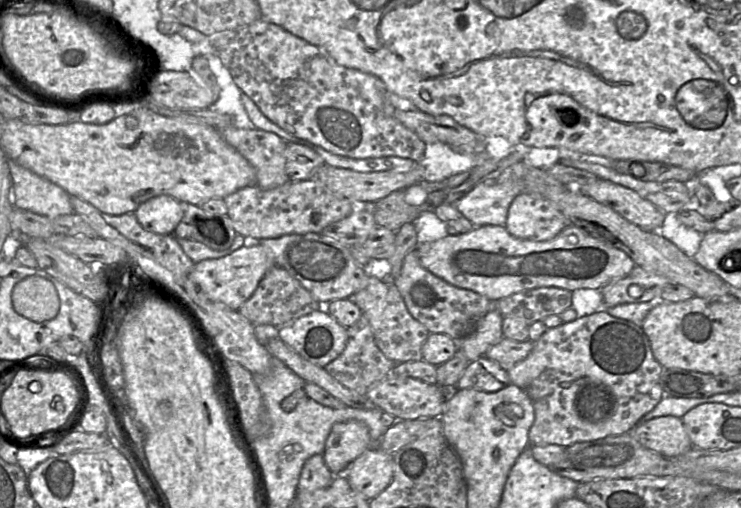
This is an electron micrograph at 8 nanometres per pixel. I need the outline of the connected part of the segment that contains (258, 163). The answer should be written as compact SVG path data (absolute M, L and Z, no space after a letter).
M226 127L218 131L252 165L257 186L268 190L289 181L285 171L287 142L282 138L255 128Z

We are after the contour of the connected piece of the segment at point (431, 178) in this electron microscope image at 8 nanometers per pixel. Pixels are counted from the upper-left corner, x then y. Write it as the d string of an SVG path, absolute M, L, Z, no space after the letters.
M428 143L422 159L417 163L425 171L425 182L443 181L463 171L471 171L480 162L454 151L443 143Z

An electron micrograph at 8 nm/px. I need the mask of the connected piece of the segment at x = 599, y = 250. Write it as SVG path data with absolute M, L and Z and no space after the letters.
M570 223L558 235L547 241L516 238L504 225L477 226L464 234L448 234L436 241L417 243L416 250L421 266L432 274L453 286L474 291L491 302L540 287L561 288L571 292L583 288L601 289L607 283L627 276L635 267L633 260L624 251L593 237L579 223Z

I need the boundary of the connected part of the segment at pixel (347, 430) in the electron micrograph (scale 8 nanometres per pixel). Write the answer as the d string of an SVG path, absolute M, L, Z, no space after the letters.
M357 420L335 423L325 442L324 461L337 475L355 459L372 447L368 427Z

